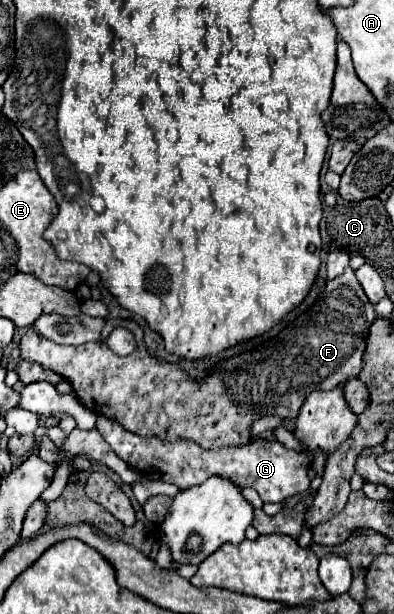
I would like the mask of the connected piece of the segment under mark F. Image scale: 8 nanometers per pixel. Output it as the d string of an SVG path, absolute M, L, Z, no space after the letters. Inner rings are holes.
M346 250L330 252L326 266L328 282L324 296L308 312L286 326L276 340L254 348L250 360L246 360L248 354L230 358L200 382L190 380L180 368L152 358L146 352L142 328L132 320L120 318L106 322L102 338L116 326L128 328L136 338L136 350L128 356L116 356L102 342L62 346L46 340L32 326L22 334L20 356L68 378L74 394L90 412L114 418L124 430L138 436L170 442L174 438L188 438L208 450L244 446L250 442L250 426L254 420L268 414L294 418L310 392L318 388L332 390L348 378L356 378L362 368L368 328L376 318L374 306L350 268L350 254ZM336 324L342 326L342 332L332 330Z

